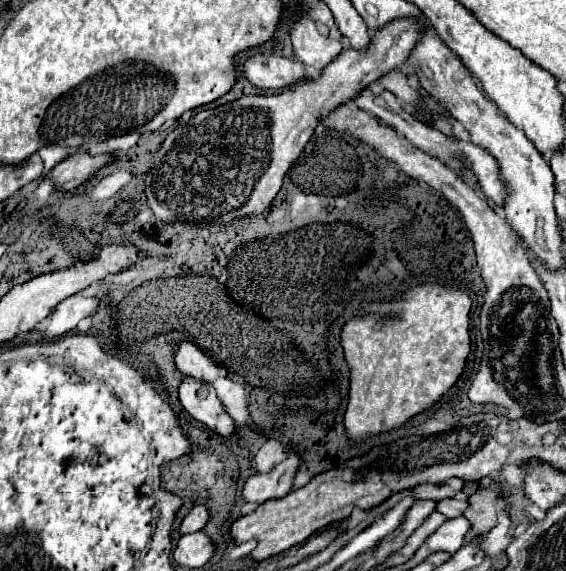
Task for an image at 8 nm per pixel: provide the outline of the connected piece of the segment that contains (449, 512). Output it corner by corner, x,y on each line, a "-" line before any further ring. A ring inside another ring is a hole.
442,499
438,503
438,511
444,513
446,517
460,517
462,511
466,511
466,503
468,501
460,501
460,499

